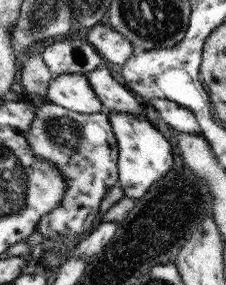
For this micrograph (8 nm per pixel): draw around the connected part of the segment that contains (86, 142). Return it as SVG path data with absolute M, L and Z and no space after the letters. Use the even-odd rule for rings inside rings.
M55 103L37 105L35 109L37 114L27 134L31 153L53 161L68 182L63 200L37 222L36 228L43 238L52 238L59 244L77 244L80 236L89 234L95 228L103 196L109 188L118 184L117 139L111 129L109 111L81 114Z

